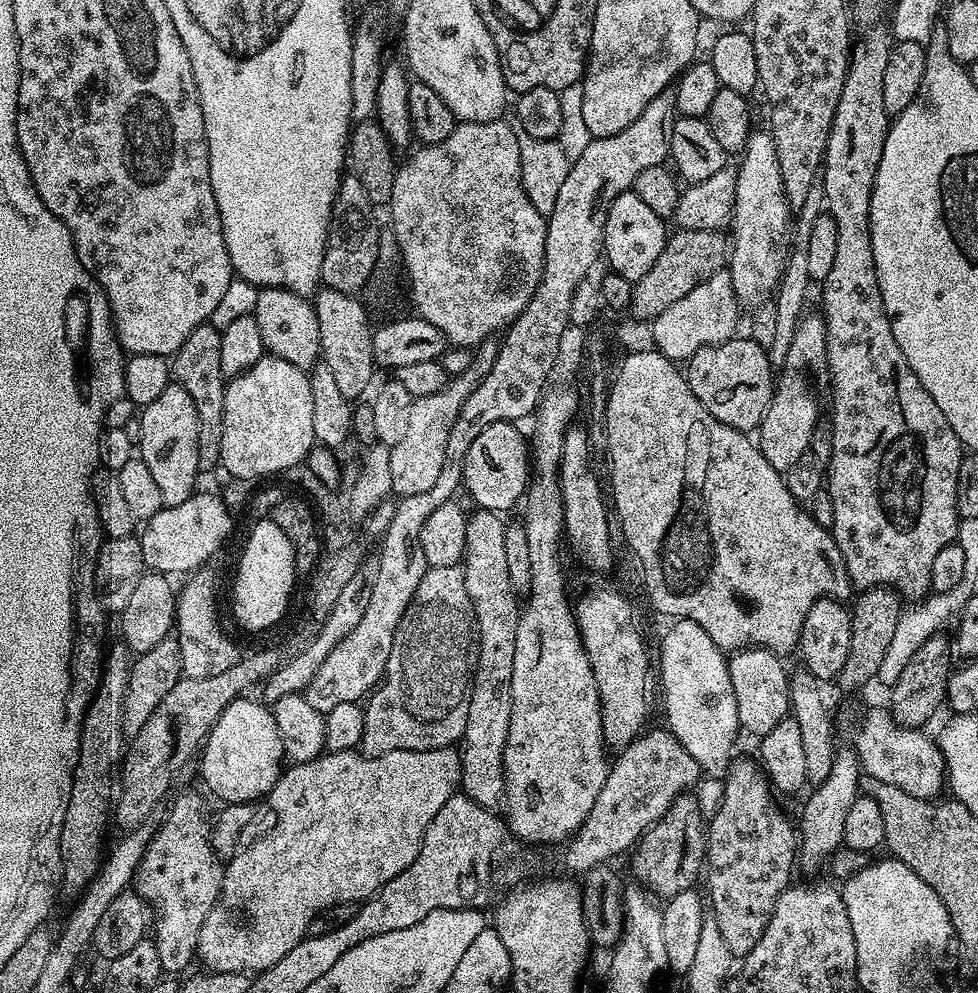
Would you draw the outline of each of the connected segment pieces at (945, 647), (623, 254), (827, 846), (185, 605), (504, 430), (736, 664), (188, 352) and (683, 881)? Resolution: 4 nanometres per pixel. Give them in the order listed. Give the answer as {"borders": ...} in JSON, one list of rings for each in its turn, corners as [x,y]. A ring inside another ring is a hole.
{"borders":[[[[937,634],[920,645],[918,650],[911,655],[910,662],[903,667],[902,674],[899,674],[898,680],[894,682],[887,693],[889,696],[886,708],[891,712],[897,724],[907,728],[923,729],[924,723],[939,710],[940,704],[942,708],[945,703],[954,652],[950,647],[949,637],[947,640],[944,636],[946,635]]],[[[629,190],[614,198],[608,211],[604,231],[603,255],[606,260],[608,256],[607,267],[622,278],[633,282],[642,278],[642,274],[646,274],[646,270],[654,266],[658,254],[662,254],[666,239],[664,224],[662,217],[654,214],[654,210],[650,210],[650,206],[646,206],[646,202],[642,202],[642,198],[638,198],[636,192]]],[[[837,747],[834,766],[830,766],[830,774],[820,784],[811,789],[808,801],[800,812],[798,820],[798,864],[806,871],[812,872],[815,868],[822,869],[830,855],[844,842],[846,830],[846,814],[850,806],[854,806],[857,796],[861,795],[860,777],[862,769],[860,758],[856,755],[855,747]]],[[[205,566],[189,575],[184,589],[179,589],[176,597],[176,622],[174,635],[180,647],[180,670],[188,678],[209,678],[214,674],[225,673],[242,657],[241,650],[224,633],[220,625],[220,616],[216,613],[216,596],[212,587],[216,584],[216,576],[211,567]]],[[[507,420],[494,422],[490,426],[486,426],[486,430],[482,430],[482,434],[478,434],[478,438],[474,438],[474,442],[470,442],[470,450],[464,455],[464,479],[462,484],[466,492],[468,488],[477,509],[505,514],[504,512],[510,511],[519,500],[521,503],[525,499],[530,483],[530,444],[525,433],[523,436],[516,428],[519,427]]],[[[741,648],[733,651],[727,657],[728,669],[730,670],[730,686],[734,686],[734,702],[738,706],[738,718],[740,727],[746,733],[753,732],[756,738],[770,734],[782,718],[790,715],[790,705],[788,702],[788,682],[790,679],[789,669],[784,669],[784,664],[779,655],[770,652],[765,648]]],[[[211,322],[199,324],[182,342],[182,346],[171,357],[170,367],[175,383],[181,384],[194,398],[194,408],[198,410],[198,462],[201,473],[207,474],[220,462],[222,450],[222,418],[224,417],[224,386],[226,377],[222,374],[222,338],[221,329]]],[[[692,794],[679,796],[679,798],[668,807],[664,816],[658,818],[658,822],[654,822],[645,830],[644,835],[636,841],[631,856],[633,874],[641,880],[637,881],[639,881],[653,897],[667,898],[679,892],[687,892],[696,884],[694,883],[696,875],[698,875],[699,872],[701,875],[702,861],[706,856],[706,816],[700,813],[700,804],[692,797]]]]}

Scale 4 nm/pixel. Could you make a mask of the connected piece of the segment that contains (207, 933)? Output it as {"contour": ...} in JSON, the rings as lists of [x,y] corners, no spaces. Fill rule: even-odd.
{"contour":[[[455,747],[435,748],[429,752],[387,752],[381,756],[366,756],[359,751],[351,752],[329,752],[311,760],[305,764],[292,764],[285,767],[280,773],[278,782],[272,787],[266,797],[266,803],[276,811],[276,821],[272,829],[265,836],[260,836],[252,845],[241,847],[236,855],[227,861],[224,869],[224,881],[220,891],[220,899],[206,914],[206,922],[202,922],[202,928],[196,939],[196,956],[204,959],[203,967],[214,972],[243,972],[245,974],[259,974],[265,972],[278,958],[286,958],[298,942],[302,942],[308,935],[310,922],[319,912],[325,908],[332,908],[335,904],[342,902],[363,902],[369,896],[373,896],[380,887],[390,878],[402,874],[418,858],[418,850],[422,846],[422,838],[426,834],[426,826],[446,806],[450,797],[457,795],[460,788],[460,754]]]}

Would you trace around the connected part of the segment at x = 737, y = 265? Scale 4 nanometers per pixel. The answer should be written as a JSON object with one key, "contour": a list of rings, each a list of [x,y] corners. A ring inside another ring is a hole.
{"contour":[[[752,131],[739,160],[740,164],[736,168],[736,197],[732,200],[730,251],[727,255],[726,271],[732,279],[737,301],[744,306],[755,306],[767,297],[764,295],[768,291],[769,295],[777,287],[783,274],[790,249],[790,209],[782,190],[782,170],[778,170],[778,150],[774,150],[771,131]]]}

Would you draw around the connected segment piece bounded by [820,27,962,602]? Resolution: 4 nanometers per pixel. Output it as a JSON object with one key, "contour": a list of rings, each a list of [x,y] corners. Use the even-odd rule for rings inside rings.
{"contour":[[[887,27],[876,28],[865,38],[861,48],[851,49],[848,73],[824,151],[824,203],[827,215],[832,216],[834,226],[838,226],[834,266],[830,266],[830,274],[826,274],[822,282],[824,293],[820,296],[826,326],[826,380],[832,383],[832,453],[828,456],[828,464],[826,460],[826,487],[830,502],[834,502],[834,522],[830,531],[853,585],[860,590],[881,586],[895,588],[905,601],[915,602],[930,592],[930,565],[938,550],[956,539],[956,491],[962,445],[958,434],[950,430],[946,414],[942,414],[938,402],[926,394],[902,350],[898,350],[898,342],[894,342],[894,330],[884,309],[874,266],[868,219],[874,178],[878,174],[878,162],[882,162],[882,146],[890,123],[886,102],[882,102],[882,77],[893,43]]]}

